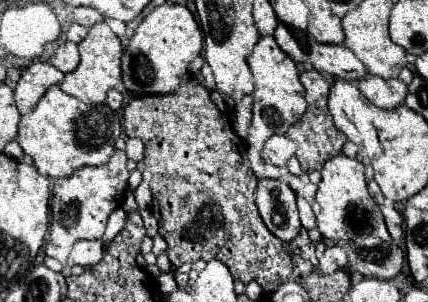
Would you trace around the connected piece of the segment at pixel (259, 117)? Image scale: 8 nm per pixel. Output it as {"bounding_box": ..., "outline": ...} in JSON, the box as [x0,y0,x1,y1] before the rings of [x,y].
{"bounding_box":[248,36,306,152],"outline":[[[262,36],[252,54],[248,56],[248,68],[254,74],[256,90],[254,96],[254,116],[248,134],[248,150],[260,152],[270,134],[286,134],[286,130],[306,112],[306,92],[298,78],[296,62],[278,48],[272,36]]]}

